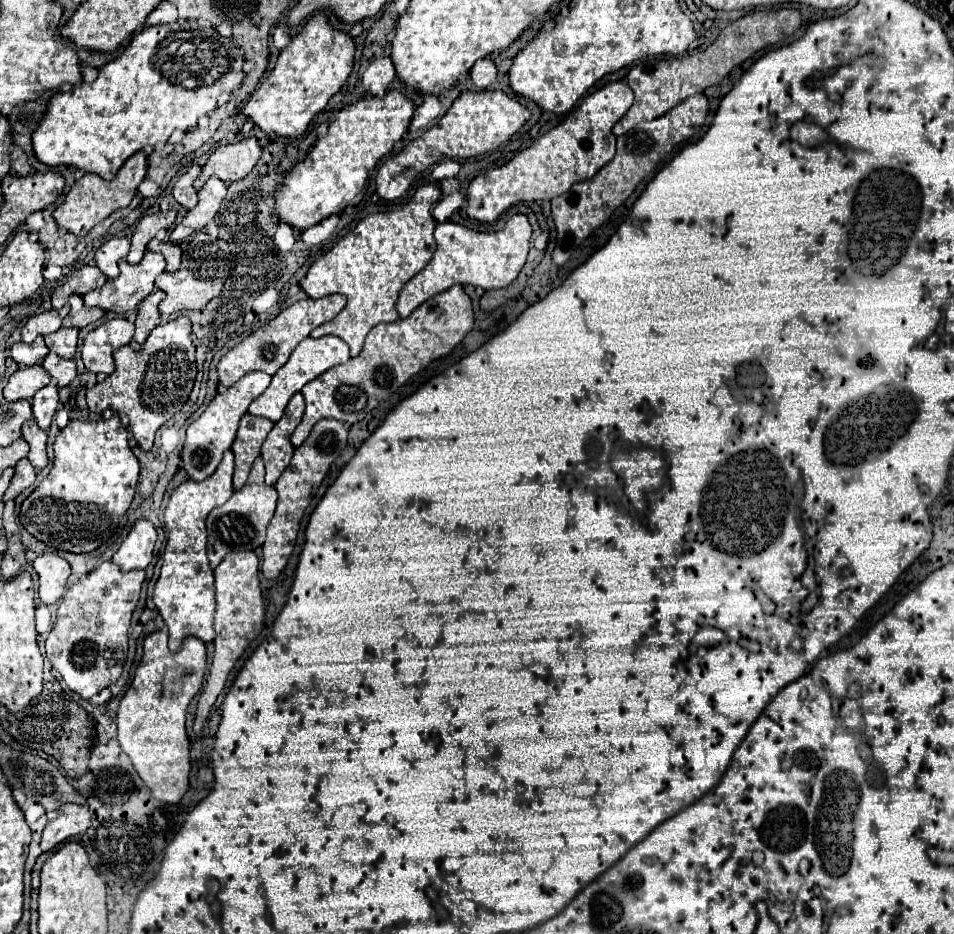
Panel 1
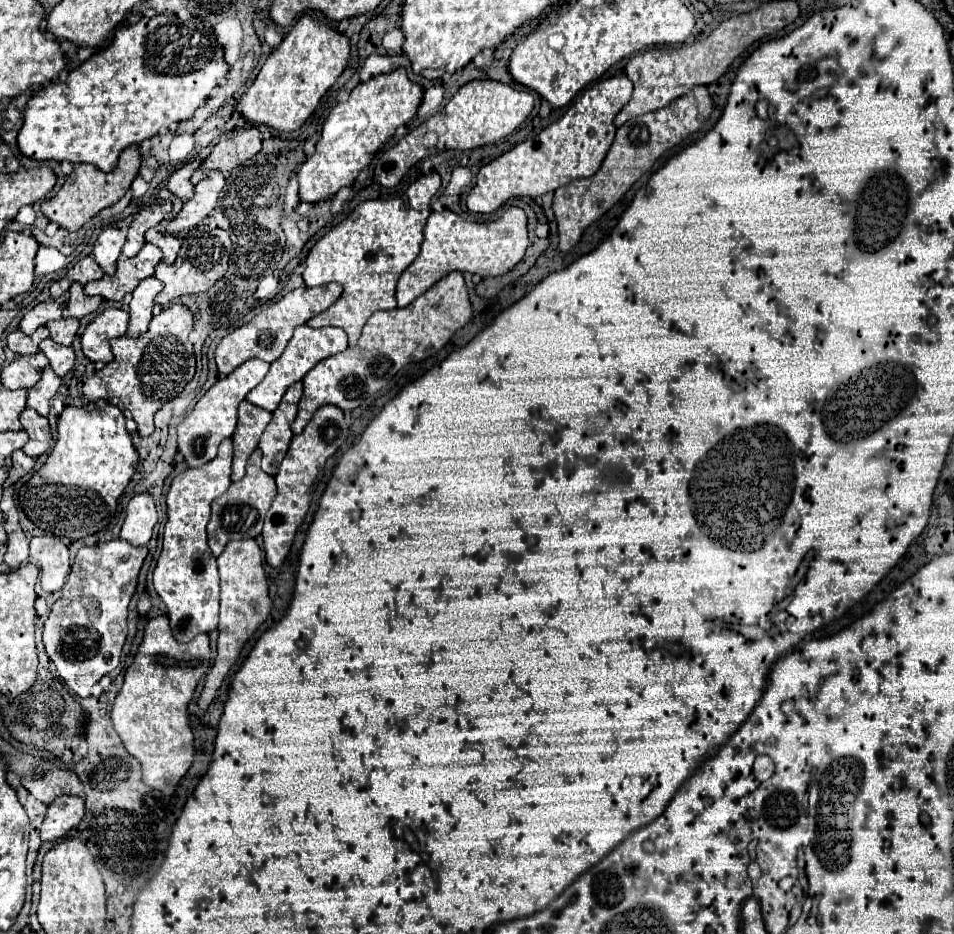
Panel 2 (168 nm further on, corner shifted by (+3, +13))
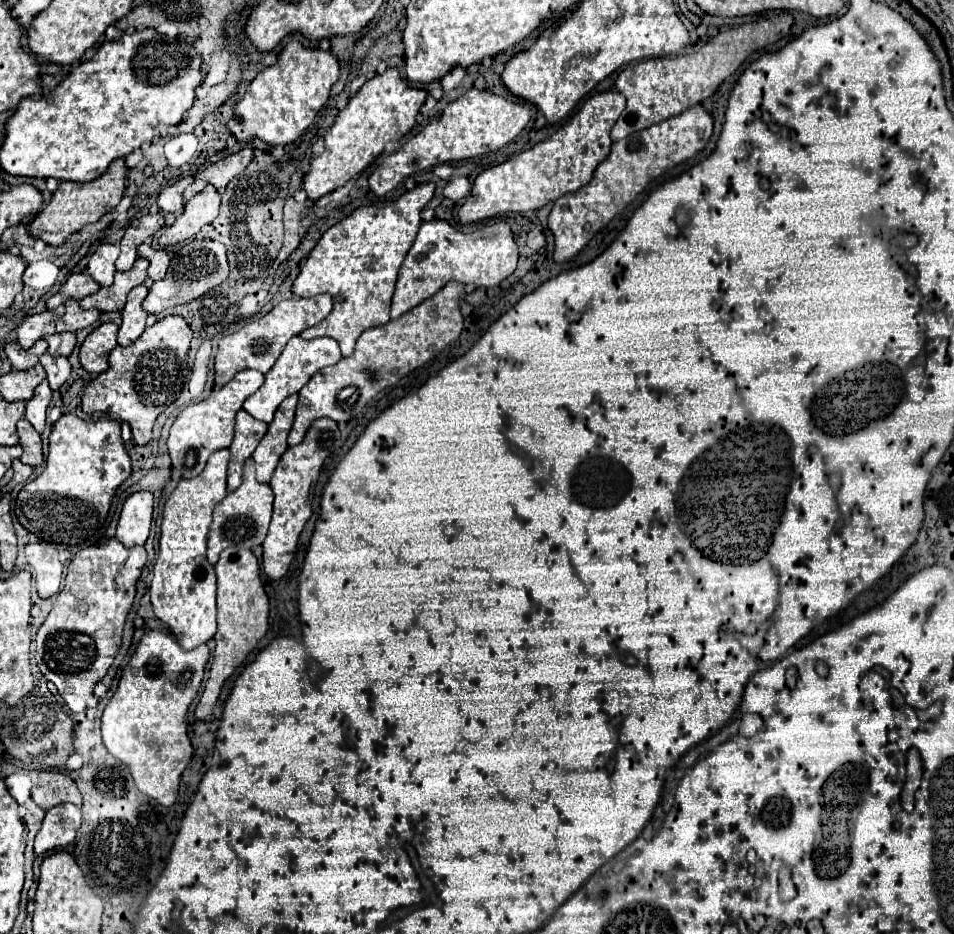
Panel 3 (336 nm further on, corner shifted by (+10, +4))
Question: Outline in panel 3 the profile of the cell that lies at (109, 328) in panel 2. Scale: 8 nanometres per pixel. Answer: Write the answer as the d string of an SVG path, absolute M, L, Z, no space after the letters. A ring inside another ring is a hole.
M105 322L83 340L79 362L89 374L101 374L109 368L107 356L117 346L117 330L119 326L115 322Z

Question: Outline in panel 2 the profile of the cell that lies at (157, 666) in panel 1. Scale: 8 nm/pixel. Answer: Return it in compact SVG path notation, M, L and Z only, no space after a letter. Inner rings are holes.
M164 615L154 617L146 625L144 639L134 655L132 665L126 669L122 689L118 691L118 695L114 699L110 719L112 719L112 725L118 733L118 737L122 739L126 751L140 761L144 783L164 795L172 795L176 791L178 781L186 775L186 771L192 765L194 735L188 725L188 703L194 695L198 681L208 671L208 667L210 667L210 639L208 639L208 635L202 633L196 639L192 639L190 643L178 643L172 635L168 617L164 617Z

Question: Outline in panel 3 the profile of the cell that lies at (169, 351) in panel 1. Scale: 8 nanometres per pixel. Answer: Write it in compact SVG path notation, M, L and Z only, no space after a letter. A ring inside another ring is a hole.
M165 316L153 326L147 326L135 344L127 348L117 346L109 354L109 368L95 380L91 380L85 388L81 404L83 412L103 412L117 416L119 420L131 426L133 438L139 446L147 444L151 440L155 418L171 402L175 402L183 390L183 384L189 374L187 352L191 336L193 332L181 316Z

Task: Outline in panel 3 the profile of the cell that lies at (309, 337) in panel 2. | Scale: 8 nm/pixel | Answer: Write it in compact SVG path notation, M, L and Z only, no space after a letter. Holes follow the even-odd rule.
M293 336L287 342L287 346L281 352L281 356L277 358L277 364L273 364L273 368L265 374L263 386L245 400L243 410L249 412L253 418L259 418L261 422L267 422L269 424L273 420L273 414L277 410L277 404L283 402L287 394L297 394L317 370L321 370L325 366L331 366L331 364L337 364L341 358L343 356L341 356L339 344L333 338L303 340L301 336Z

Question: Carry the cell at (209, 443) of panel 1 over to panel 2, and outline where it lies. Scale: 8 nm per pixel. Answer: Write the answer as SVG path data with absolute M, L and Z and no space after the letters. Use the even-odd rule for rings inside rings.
M250 359L242 363L238 369L234 369L230 375L218 379L196 403L196 407L188 413L188 417L178 425L178 451L184 455L184 461L190 467L202 467L204 463L212 461L216 457L218 445L226 439L232 437L234 427L238 423L238 403L244 401L248 391L252 391L268 373L270 363L260 361L260 359Z

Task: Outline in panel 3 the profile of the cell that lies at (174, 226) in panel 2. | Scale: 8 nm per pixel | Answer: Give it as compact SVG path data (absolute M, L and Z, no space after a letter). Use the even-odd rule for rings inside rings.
M205 186L199 194L195 194L187 204L185 204L185 212L181 216L177 216L177 220L173 222L173 226L169 226L163 236L159 238L159 244L171 246L177 242L187 242L191 238L197 236L197 232L205 226L211 224L217 214L219 214L219 192L211 186Z

